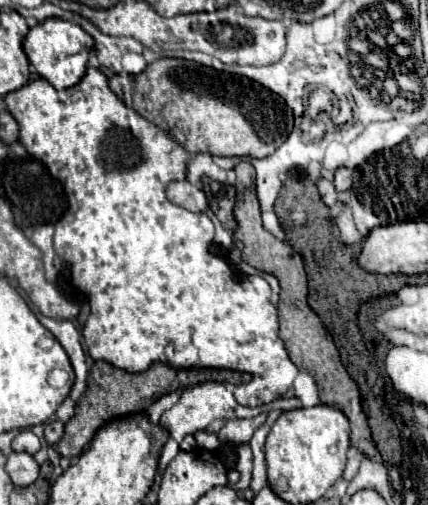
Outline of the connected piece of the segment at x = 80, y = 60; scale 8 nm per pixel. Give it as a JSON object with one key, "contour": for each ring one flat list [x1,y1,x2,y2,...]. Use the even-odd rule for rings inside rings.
{"contour":[[58,17,44,19,42,23,34,25,24,37,24,53,28,61,34,65,38,75,44,77,48,83,52,83,52,87,58,91,68,89,82,79,92,47,94,47,92,37,80,25]]}

